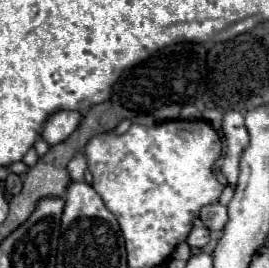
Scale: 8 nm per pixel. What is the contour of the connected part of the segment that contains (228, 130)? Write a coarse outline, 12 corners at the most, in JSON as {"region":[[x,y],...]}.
{"region":[[239,111],[225,113],[227,139],[221,169],[235,187],[239,161],[249,145],[245,117]]}

